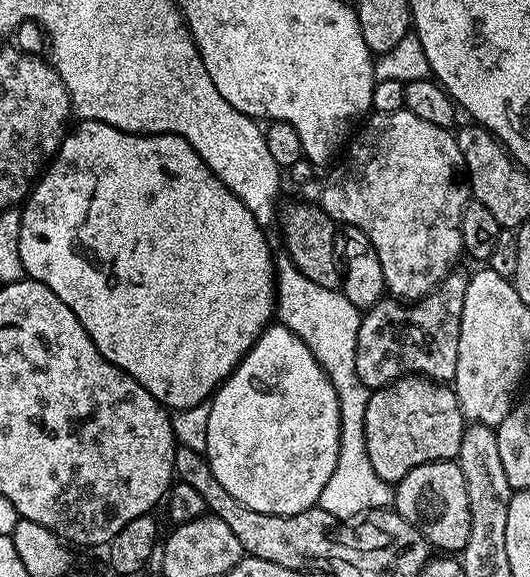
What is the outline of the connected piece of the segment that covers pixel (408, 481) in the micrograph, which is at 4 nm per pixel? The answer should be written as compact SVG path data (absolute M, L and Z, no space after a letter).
M459 461L427 462L410 468L402 480L395 483L395 510L422 532L429 547L440 552L462 552L470 540L470 496L466 496L466 480Z

